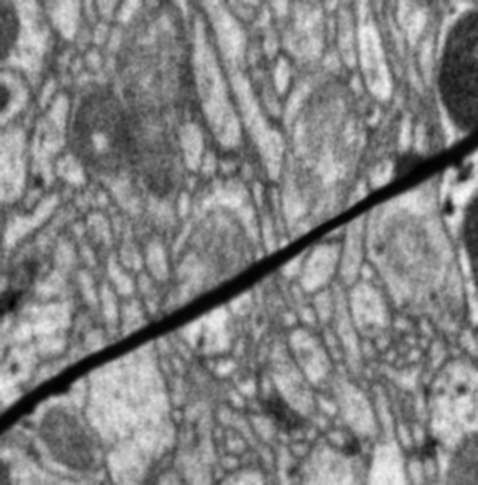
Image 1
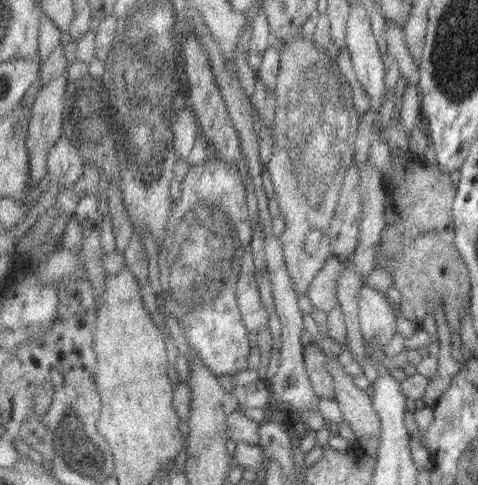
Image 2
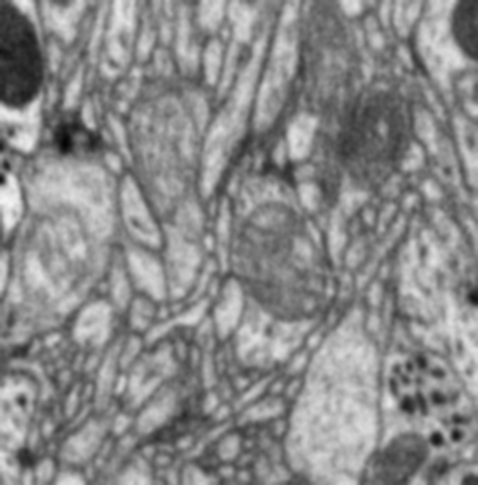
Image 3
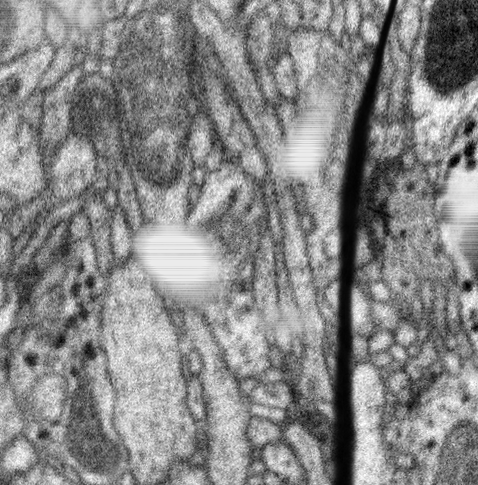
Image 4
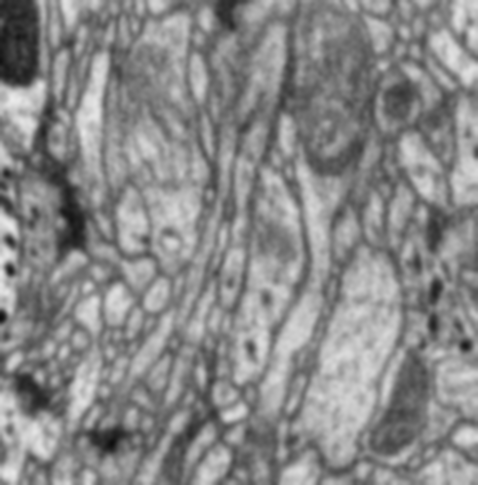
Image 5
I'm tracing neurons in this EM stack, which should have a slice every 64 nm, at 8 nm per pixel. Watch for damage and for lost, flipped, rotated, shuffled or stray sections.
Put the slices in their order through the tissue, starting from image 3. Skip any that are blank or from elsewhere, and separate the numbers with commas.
3, 1, 2, 4, 5

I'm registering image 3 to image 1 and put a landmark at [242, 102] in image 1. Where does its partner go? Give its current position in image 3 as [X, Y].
[249, 95]

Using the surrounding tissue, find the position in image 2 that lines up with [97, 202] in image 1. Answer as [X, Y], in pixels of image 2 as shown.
[88, 190]

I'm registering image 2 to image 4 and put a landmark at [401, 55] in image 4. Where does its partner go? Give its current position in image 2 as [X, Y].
[411, 56]

